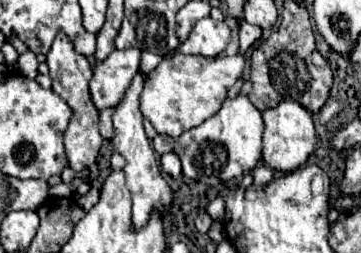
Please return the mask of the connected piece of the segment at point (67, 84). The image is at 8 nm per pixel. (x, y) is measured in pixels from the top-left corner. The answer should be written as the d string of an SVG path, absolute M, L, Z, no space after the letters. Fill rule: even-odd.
M59 33L47 53L47 65L49 65L49 77L53 81L53 91L61 95L73 109L73 117L69 121L69 127L65 129L65 153L67 153L69 165L75 171L83 171L85 167L95 163L103 143L99 135L99 113L91 103L91 95L89 95L89 81L93 77L91 63L87 61L85 55L75 51L71 39L65 33Z

